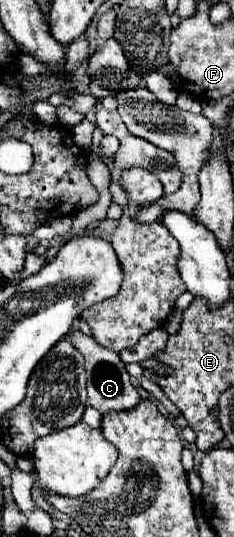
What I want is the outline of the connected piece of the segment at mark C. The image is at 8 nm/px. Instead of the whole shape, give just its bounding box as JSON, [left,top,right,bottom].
[66,331,140,415]

